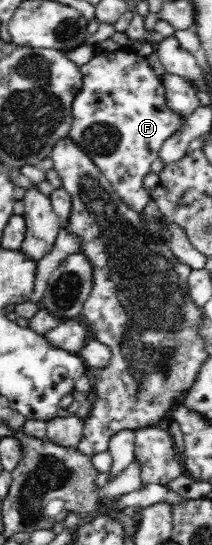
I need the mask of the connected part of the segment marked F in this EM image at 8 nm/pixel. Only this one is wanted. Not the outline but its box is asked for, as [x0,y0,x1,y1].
[69,49,188,212]

